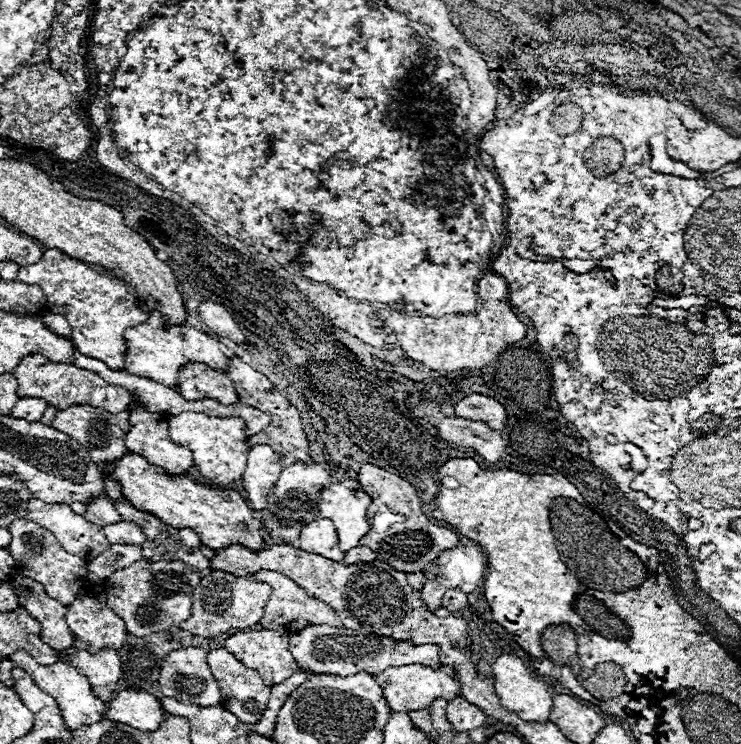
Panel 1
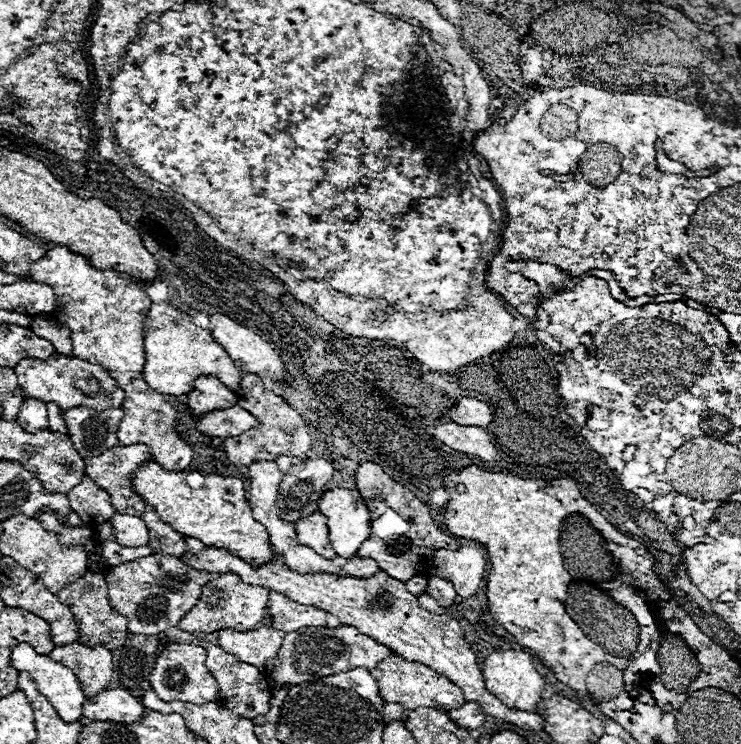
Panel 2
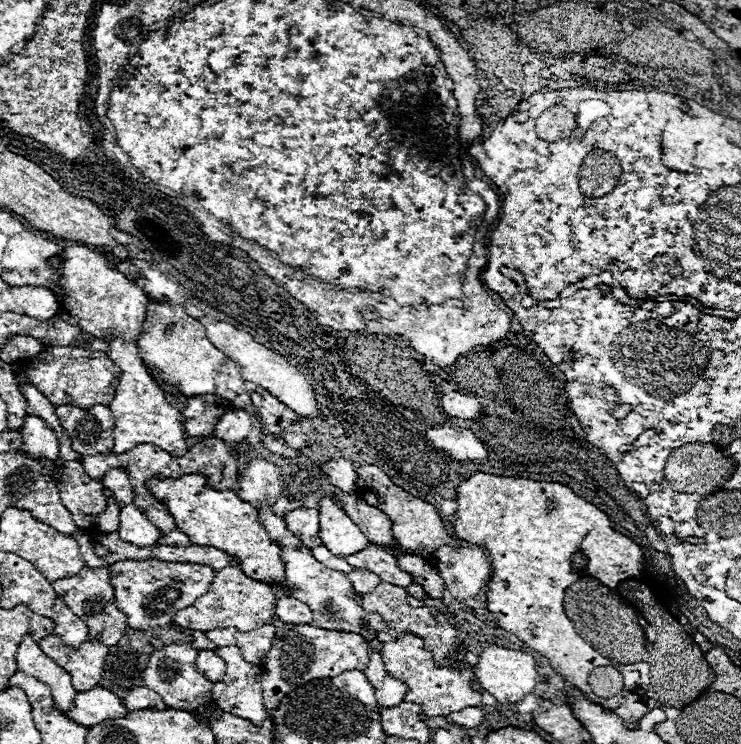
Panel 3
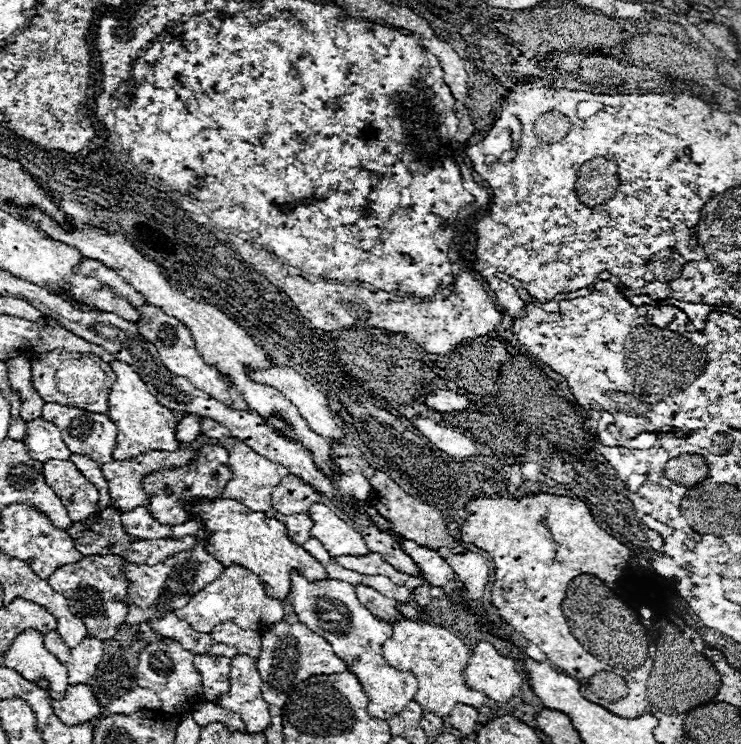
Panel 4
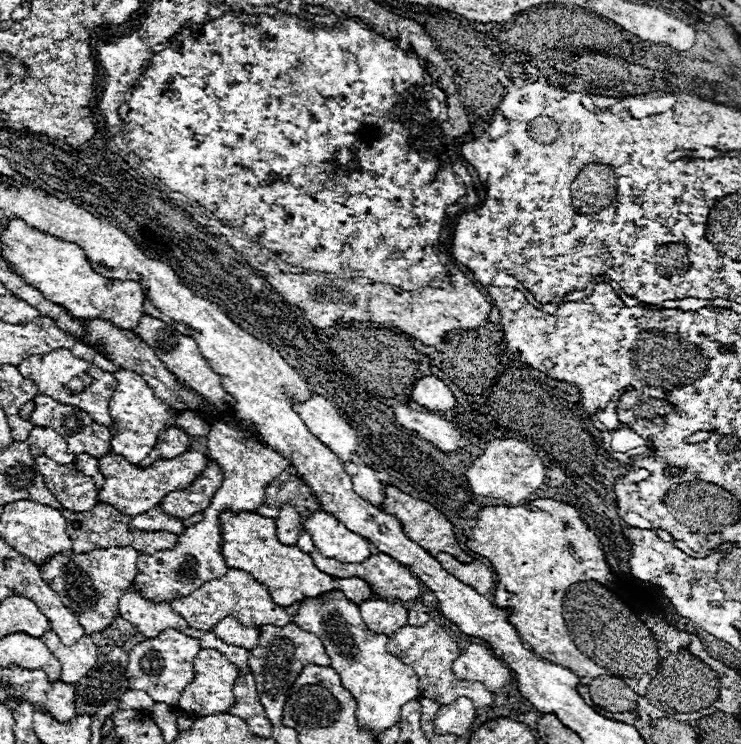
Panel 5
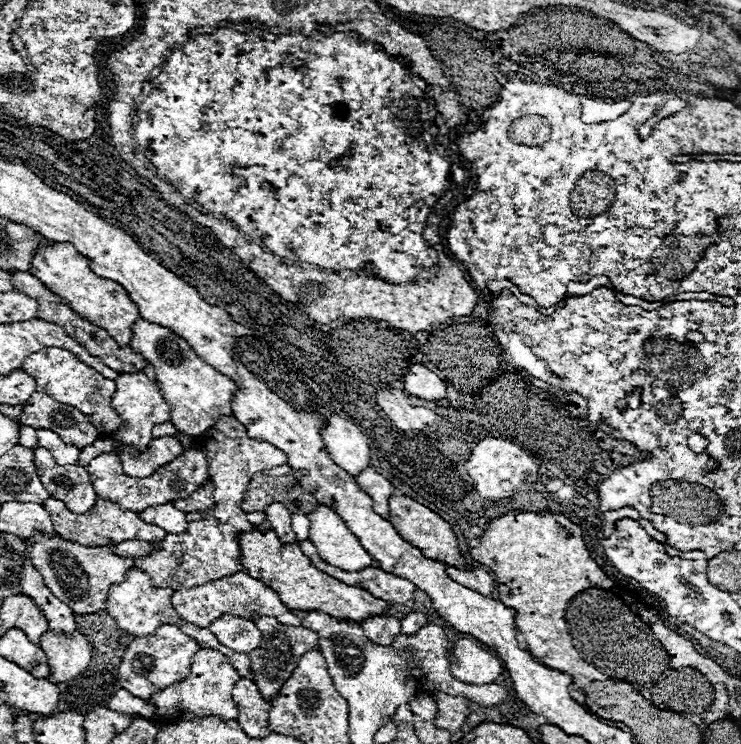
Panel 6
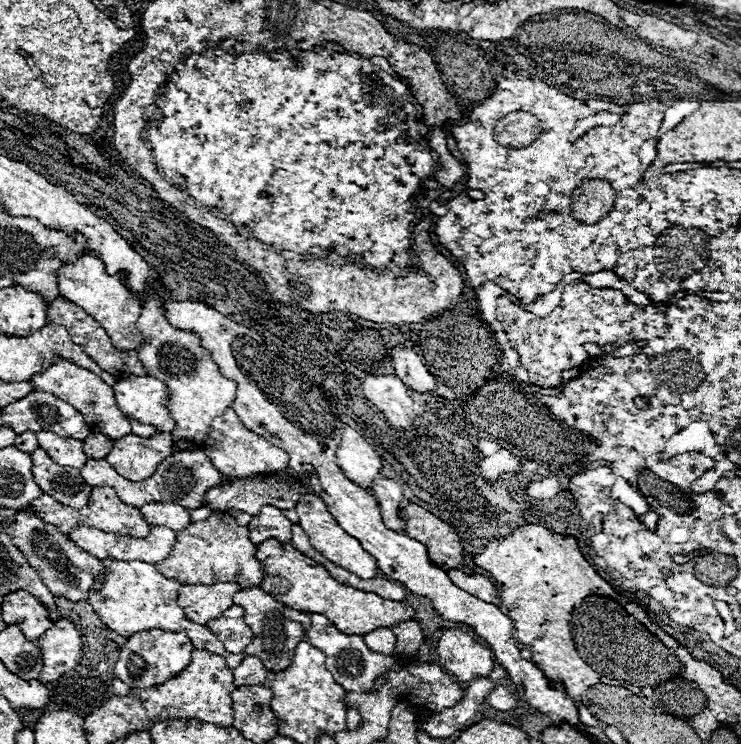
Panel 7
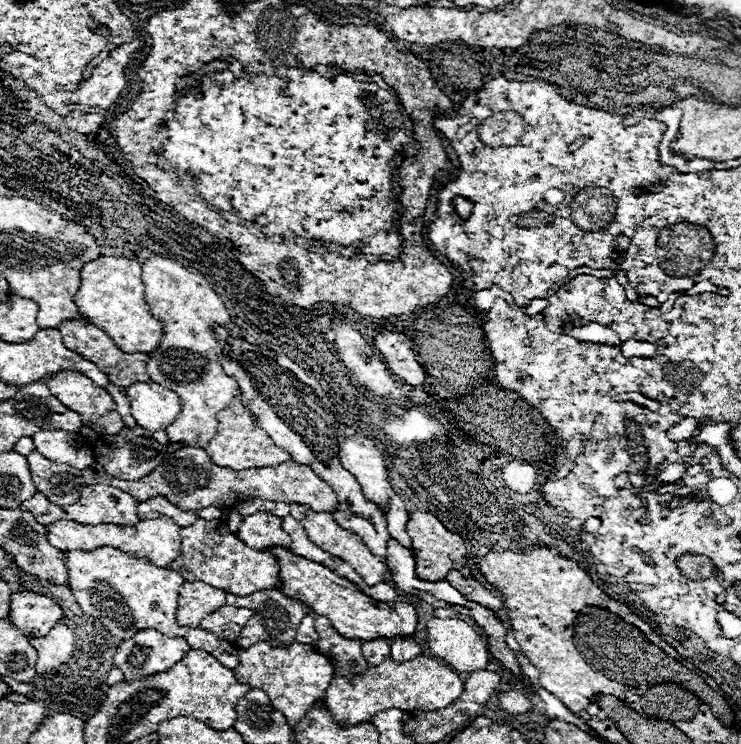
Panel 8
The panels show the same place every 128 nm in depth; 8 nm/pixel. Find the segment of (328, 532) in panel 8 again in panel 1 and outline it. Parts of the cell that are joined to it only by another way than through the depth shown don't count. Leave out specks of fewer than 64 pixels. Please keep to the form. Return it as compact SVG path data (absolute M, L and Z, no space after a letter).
M356 480L330 484L320 492L320 496L320 516L334 522L340 548L348 552L350 548L360 546L360 538L368 534L366 510L372 502L360 488L360 484Z

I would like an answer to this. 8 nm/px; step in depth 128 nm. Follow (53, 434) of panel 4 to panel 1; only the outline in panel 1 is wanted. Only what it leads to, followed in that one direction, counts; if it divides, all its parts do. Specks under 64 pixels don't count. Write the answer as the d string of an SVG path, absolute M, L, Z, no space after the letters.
M18 398L16 406L10 410L12 418L26 418L28 422L36 422L42 418L44 410L48 408L46 402L40 398Z

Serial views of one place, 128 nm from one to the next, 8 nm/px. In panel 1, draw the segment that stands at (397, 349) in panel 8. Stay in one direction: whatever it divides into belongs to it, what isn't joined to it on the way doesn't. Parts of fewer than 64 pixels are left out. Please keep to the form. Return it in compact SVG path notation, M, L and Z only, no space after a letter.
M470 394L470 396L462 398L456 404L456 416L482 420L488 426L492 426L494 430L502 430L508 420L506 408L500 402L496 402L494 398L484 396L484 394Z

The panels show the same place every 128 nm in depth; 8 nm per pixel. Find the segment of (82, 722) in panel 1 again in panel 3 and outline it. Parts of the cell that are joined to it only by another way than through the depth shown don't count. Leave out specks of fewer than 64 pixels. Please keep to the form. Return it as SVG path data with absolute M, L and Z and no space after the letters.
M26 634L18 644L16 664L18 664L18 670L22 670L24 674L34 676L36 680L48 684L48 688L52 690L56 708L62 714L66 714L72 708L72 702L78 692L72 688L70 674L64 668L60 668L52 658L48 658L40 650L40 646L32 640L30 634Z

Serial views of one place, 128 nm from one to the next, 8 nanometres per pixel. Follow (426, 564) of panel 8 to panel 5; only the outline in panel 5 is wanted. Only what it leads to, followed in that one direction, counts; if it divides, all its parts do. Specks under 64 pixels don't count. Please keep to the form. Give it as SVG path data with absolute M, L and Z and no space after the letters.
M384 484L384 502L380 504L380 508L386 512L386 514L392 514L394 518L398 518L404 534L408 534L408 538L412 538L414 542L418 542L420 546L424 546L424 550L428 550L432 556L436 556L438 552L448 552L452 554L454 558L458 558L460 562L470 562L472 556L466 554L456 538L454 538L454 526L444 518L444 514L440 510L436 510L434 506L430 506L428 502L422 502L422 500L416 500L412 496L408 496L406 492L402 492L400 488L392 486L392 484Z

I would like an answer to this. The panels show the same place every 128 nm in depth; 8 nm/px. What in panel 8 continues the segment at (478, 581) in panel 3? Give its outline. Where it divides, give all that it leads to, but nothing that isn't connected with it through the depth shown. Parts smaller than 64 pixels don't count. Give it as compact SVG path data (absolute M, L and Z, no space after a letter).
M450 570L448 576L446 576L446 580L448 580L452 586L456 586L456 590L460 590L468 600L478 602L478 604L482 604L482 606L486 606L486 608L500 610L502 604L504 604L504 602L502 602L498 596L494 596L482 582L478 582L478 580L474 580L474 578L464 578L462 572L458 572L458 570Z

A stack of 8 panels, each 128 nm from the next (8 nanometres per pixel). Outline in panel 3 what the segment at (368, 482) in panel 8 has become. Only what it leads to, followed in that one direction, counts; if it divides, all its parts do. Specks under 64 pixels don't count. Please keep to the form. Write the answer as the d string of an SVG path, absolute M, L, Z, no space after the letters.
M212 320L212 322L206 324L206 334L208 334L210 342L218 350L228 354L228 358L232 358L240 366L240 374L242 374L242 378L246 382L262 386L264 390L268 390L272 396L280 398L280 402L290 406L302 418L312 418L312 416L320 414L320 410L316 408L314 390L312 390L310 382L294 366L290 366L286 360L282 360L282 356L276 356L272 350L268 350L262 344L258 344L248 332L238 330L232 324L228 324L228 322Z

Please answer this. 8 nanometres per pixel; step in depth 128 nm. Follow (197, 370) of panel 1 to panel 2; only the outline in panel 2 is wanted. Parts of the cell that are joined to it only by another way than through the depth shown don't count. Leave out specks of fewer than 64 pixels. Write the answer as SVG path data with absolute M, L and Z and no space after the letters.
M200 376L194 380L194 390L188 392L188 406L192 406L194 414L206 414L216 408L236 406L238 398L232 390L228 390L220 378L216 376Z

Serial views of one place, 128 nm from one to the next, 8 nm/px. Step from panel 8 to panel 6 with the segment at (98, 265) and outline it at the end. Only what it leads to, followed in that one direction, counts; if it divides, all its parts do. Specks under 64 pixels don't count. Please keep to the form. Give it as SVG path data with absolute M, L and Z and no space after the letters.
M50 240L48 244L40 244L40 250L36 250L30 262L30 272L40 278L40 282L44 282L44 286L48 286L54 294L60 294L60 298L64 298L72 306L72 310L76 310L76 314L108 330L108 334L112 334L112 338L122 348L130 344L132 324L140 318L138 306L118 282L96 276L88 266L88 258L84 258L70 242Z

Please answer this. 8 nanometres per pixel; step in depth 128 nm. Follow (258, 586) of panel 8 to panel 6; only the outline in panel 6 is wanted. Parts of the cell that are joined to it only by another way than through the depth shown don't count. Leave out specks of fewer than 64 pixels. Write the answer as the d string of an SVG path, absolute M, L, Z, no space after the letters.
M222 416L206 432L204 454L214 482L214 506L202 512L202 520L190 522L182 534L168 534L158 550L136 558L136 566L152 578L152 586L184 590L184 586L200 586L200 582L212 582L212 578L224 578L226 574L244 570L240 564L240 546L236 536L252 530L252 524L246 520L246 512L240 506L244 502L246 488L256 472L288 464L288 456L282 450L268 442L250 438L246 428L234 416Z

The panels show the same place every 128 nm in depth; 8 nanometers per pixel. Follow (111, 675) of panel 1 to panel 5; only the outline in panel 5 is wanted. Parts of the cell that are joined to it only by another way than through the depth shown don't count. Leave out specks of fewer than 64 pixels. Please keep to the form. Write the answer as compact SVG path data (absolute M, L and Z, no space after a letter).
M50 630L42 636L42 642L48 646L48 650L52 650L52 654L58 658L60 666L62 666L62 676L60 682L66 684L74 684L80 678L84 678L88 674L88 670L96 664L98 660L98 648L92 642L90 636L80 638L76 644L72 646L64 646L60 642L60 638Z

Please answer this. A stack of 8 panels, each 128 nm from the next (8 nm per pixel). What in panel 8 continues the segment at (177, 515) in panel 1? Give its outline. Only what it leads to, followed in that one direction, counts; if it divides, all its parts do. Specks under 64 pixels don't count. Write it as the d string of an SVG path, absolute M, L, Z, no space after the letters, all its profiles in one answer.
M270 546L270 552L280 558L280 592L288 598L300 600L316 614L326 616L334 630L350 640L372 640L372 638L392 638L390 658L394 662L408 662L420 654L420 646L412 636L416 630L416 610L406 602L376 602L368 594L360 592L356 584L340 578L336 572L322 564L316 564L304 556L298 556L282 546Z

